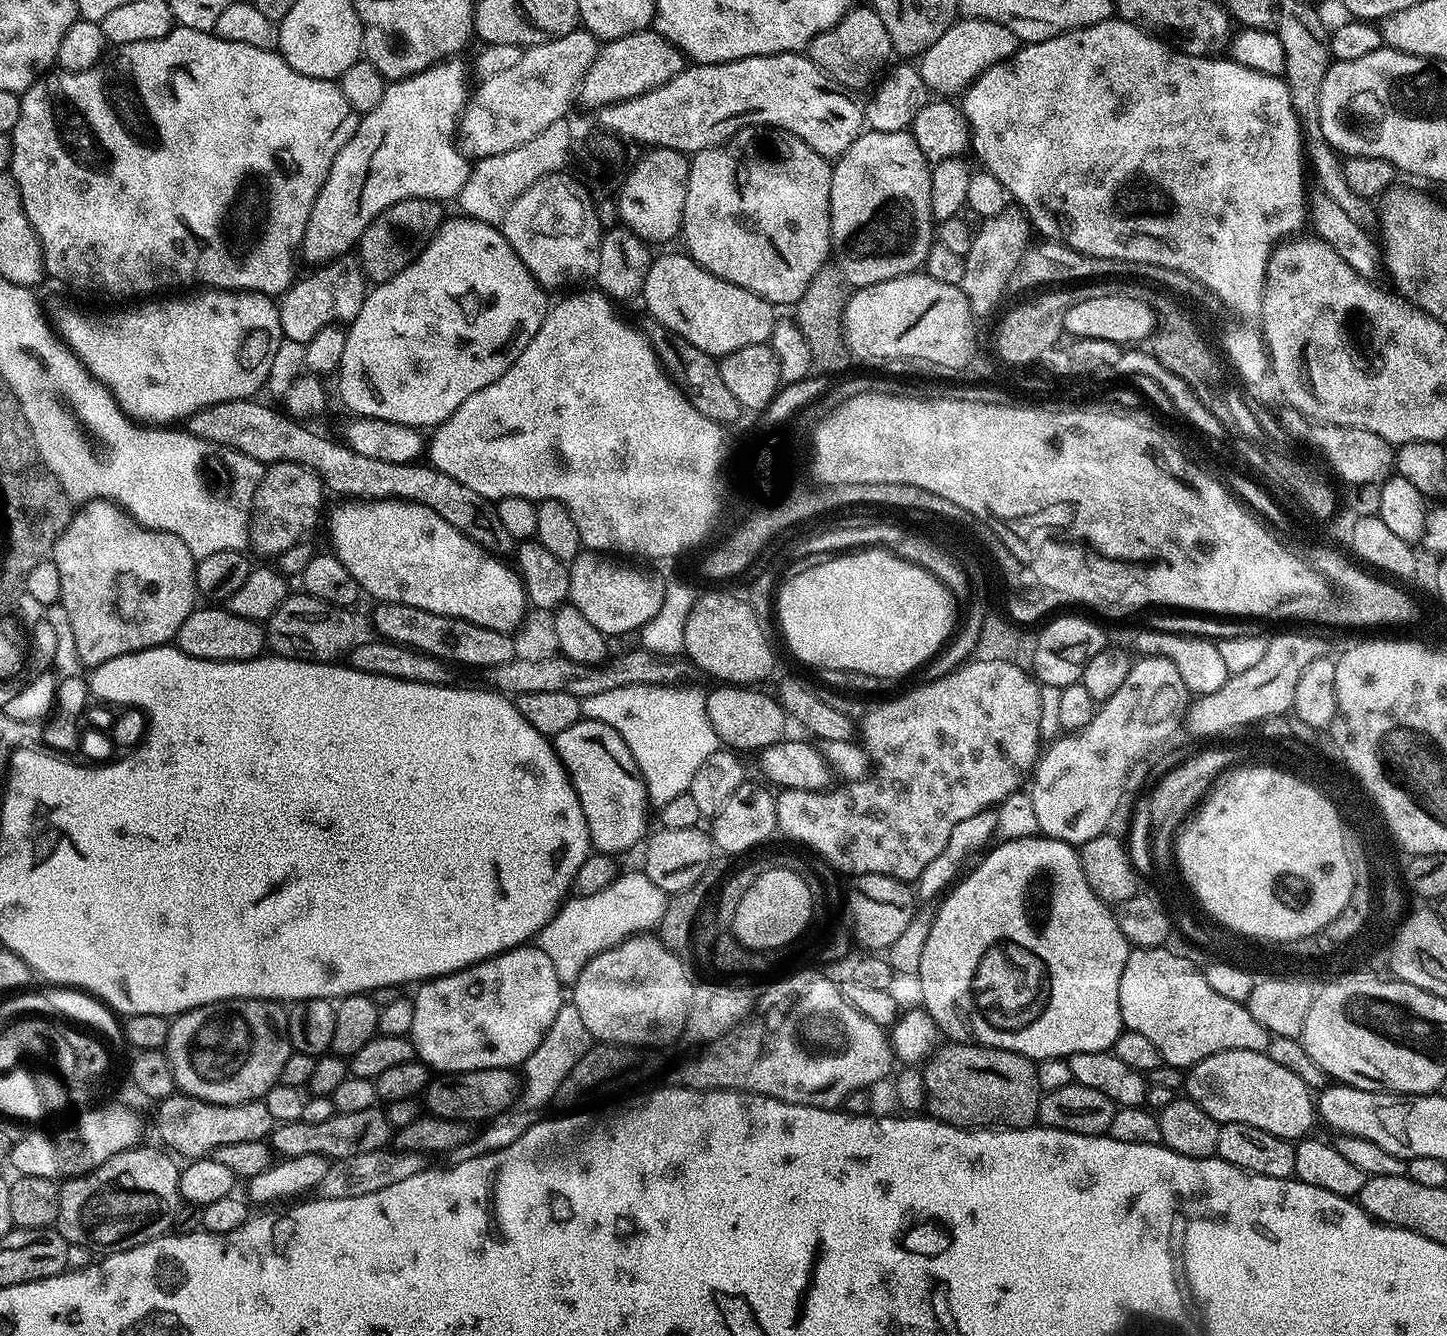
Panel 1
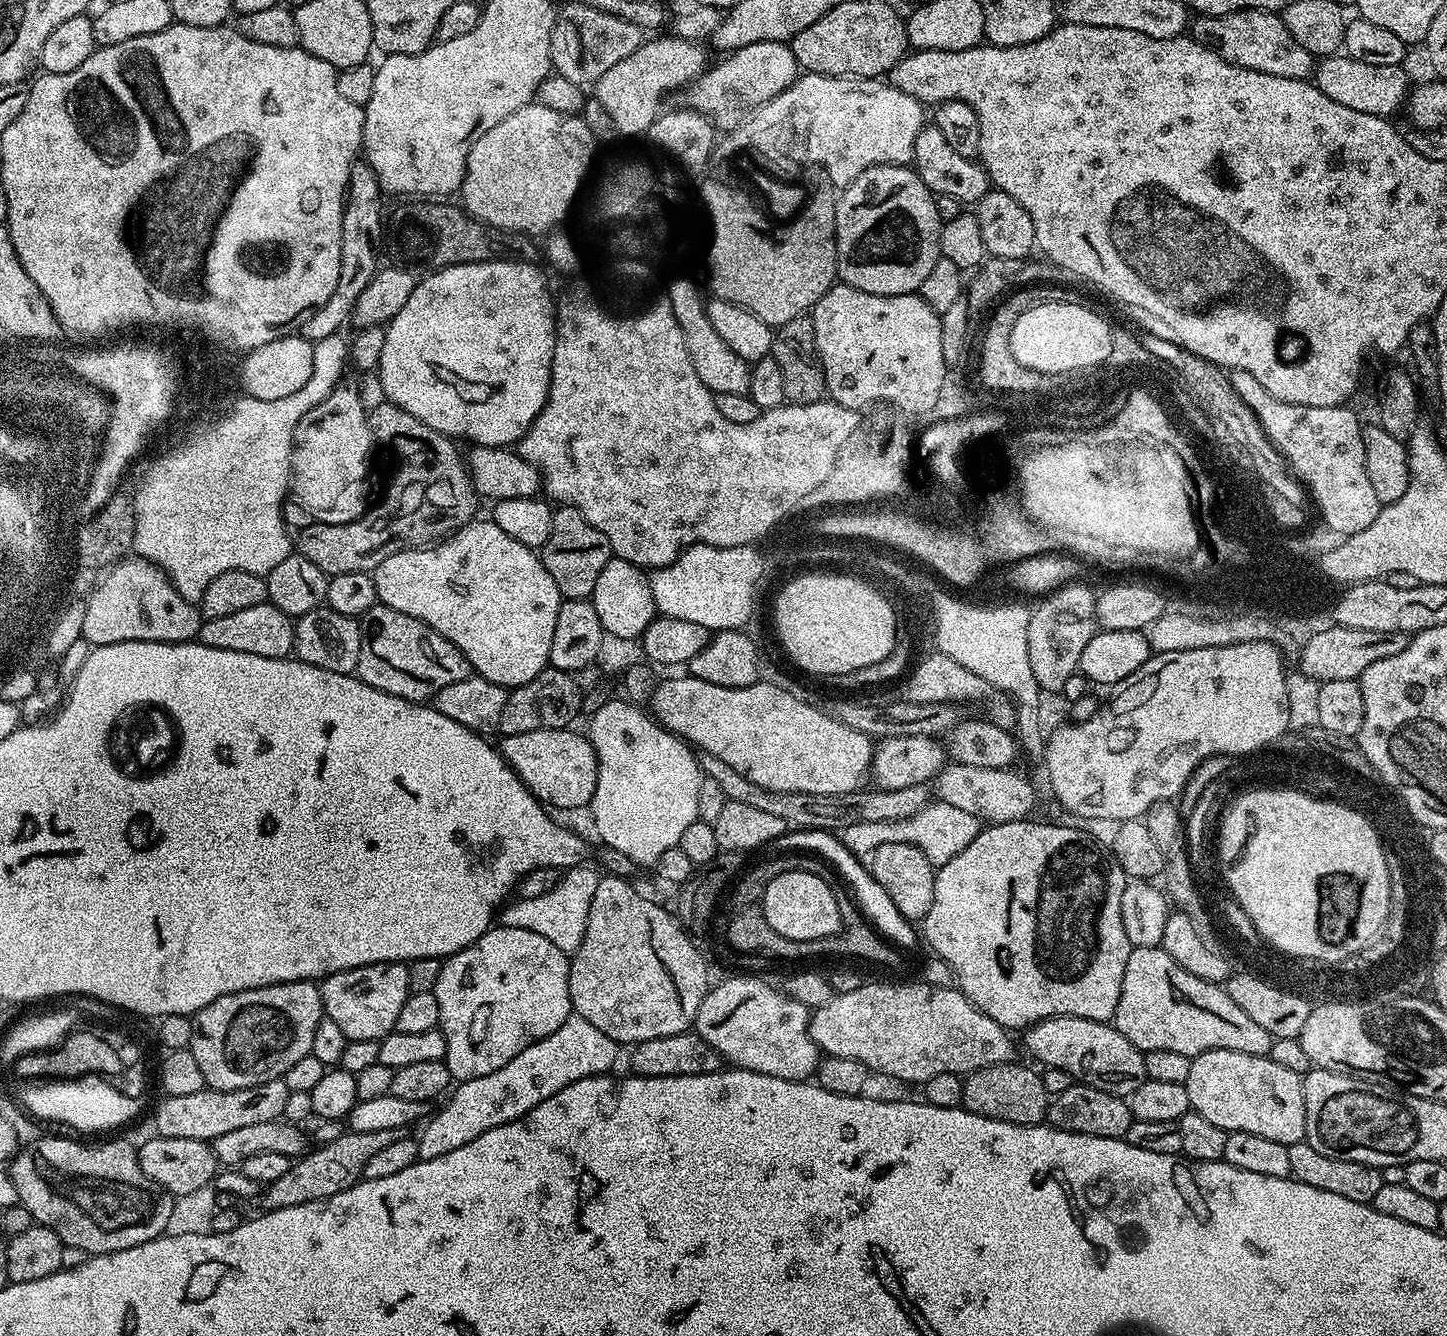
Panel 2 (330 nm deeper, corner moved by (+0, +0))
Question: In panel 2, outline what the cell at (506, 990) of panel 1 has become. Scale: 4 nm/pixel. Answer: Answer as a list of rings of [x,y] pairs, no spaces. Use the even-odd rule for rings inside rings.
[[[493,926],[487,932],[482,933],[473,944],[466,946],[461,952],[447,957],[441,963],[435,994],[438,998],[438,1014],[440,1015],[439,1029],[446,1038],[446,1054],[443,1061],[448,1065],[453,1081],[463,1082],[482,1078],[482,1074],[494,1074],[494,1070],[502,1070],[502,1066],[506,1066],[506,1062],[510,1062],[510,1058],[522,1054],[522,1050],[526,1050],[526,1046],[554,1034],[554,1030],[558,1030],[558,1026],[562,1026],[562,1022],[566,1022],[566,1018],[573,1015],[570,1002],[570,982],[568,981],[568,962],[569,957],[565,952],[558,950],[558,946],[554,946],[554,942],[550,942],[534,930]]]

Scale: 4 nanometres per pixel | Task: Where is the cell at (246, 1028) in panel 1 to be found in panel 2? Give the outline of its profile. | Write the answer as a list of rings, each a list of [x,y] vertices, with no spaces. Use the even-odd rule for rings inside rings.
[[[295,980],[285,984],[271,984],[261,988],[251,988],[250,990],[242,990],[234,994],[226,994],[214,1002],[210,1002],[202,1010],[195,1012],[191,1017],[192,1033],[190,1034],[190,1042],[187,1049],[194,1054],[194,1062],[198,1062],[198,1070],[202,1070],[202,1078],[207,1087],[217,1088],[218,1090],[242,1090],[246,1086],[258,1086],[258,1082],[270,1082],[271,1080],[281,1079],[286,1074],[286,1070],[290,1070],[290,1066],[294,1066],[294,1062],[312,1055],[314,1030],[318,1030],[318,1022],[322,1019],[325,1019],[325,1014],[322,998],[320,997],[319,983],[310,980]]]

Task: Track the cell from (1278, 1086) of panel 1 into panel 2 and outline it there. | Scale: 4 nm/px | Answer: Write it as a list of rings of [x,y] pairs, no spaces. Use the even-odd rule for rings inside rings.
[[[1210,1050],[1192,1057],[1186,1085],[1191,1111],[1229,1132],[1258,1134],[1273,1142],[1296,1144],[1306,1130],[1306,1098],[1301,1076],[1278,1066],[1268,1055],[1255,1056],[1234,1050]]]

